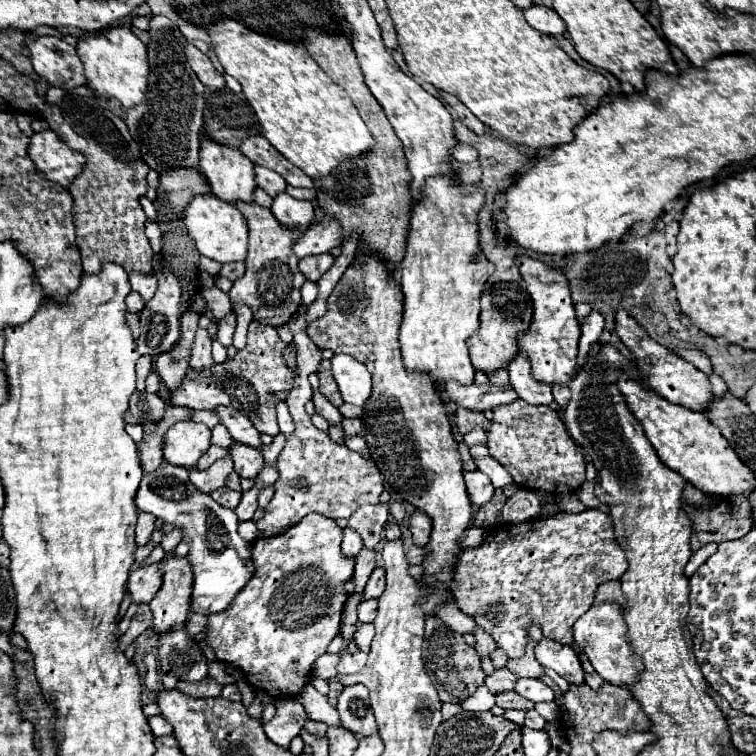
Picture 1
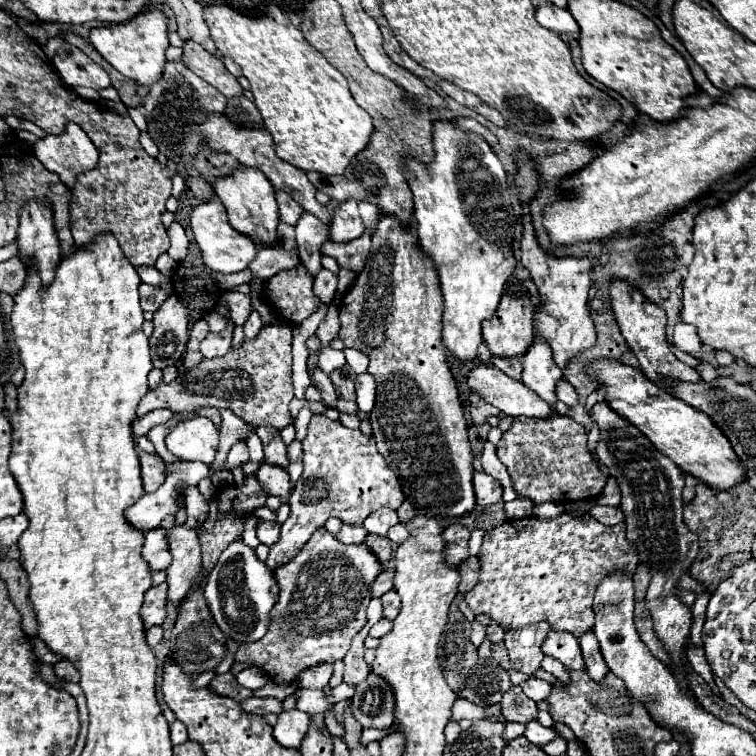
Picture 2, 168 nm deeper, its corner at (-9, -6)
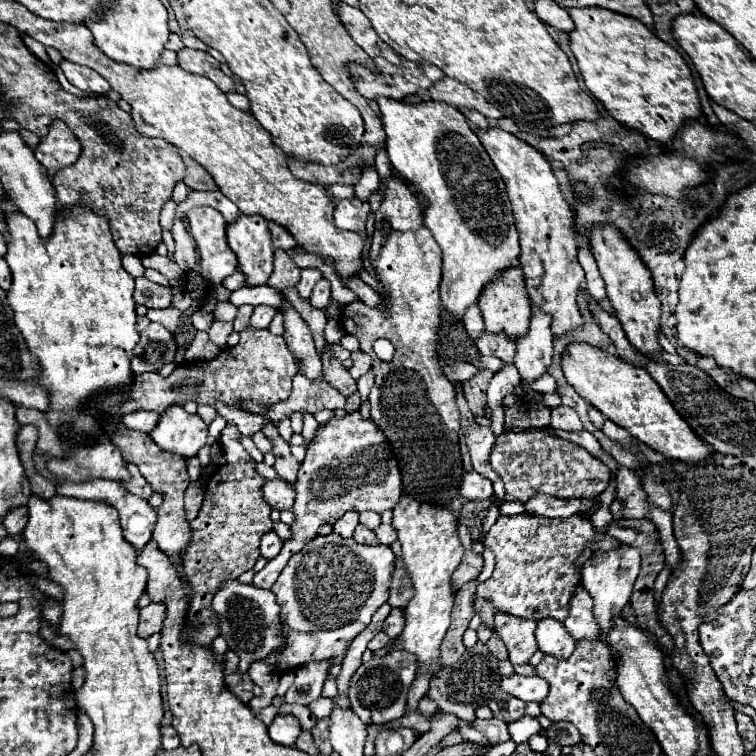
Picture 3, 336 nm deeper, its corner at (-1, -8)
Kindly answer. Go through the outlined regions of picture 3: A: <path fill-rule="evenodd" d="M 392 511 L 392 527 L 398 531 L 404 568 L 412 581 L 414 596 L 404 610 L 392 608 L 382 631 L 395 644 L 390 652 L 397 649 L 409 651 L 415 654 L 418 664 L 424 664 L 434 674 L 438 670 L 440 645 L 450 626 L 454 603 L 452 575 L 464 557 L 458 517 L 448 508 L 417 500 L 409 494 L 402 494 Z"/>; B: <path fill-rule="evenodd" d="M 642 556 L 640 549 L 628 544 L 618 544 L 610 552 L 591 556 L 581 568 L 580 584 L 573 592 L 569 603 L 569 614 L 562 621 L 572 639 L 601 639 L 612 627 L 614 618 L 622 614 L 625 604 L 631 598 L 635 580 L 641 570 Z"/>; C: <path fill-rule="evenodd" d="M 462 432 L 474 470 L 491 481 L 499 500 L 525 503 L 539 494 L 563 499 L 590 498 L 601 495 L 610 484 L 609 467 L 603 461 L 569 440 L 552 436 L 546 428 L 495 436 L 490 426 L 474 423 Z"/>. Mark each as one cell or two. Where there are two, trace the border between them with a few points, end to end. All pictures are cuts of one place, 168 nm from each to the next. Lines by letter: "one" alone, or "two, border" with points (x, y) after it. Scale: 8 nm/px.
A: two, border (404, 610), (404, 626), (400, 634), (393, 640)
B: two, border (580, 583), (592, 598), (592, 613), (598, 629), (603, 634)
C: two, border (496, 436), (491, 447), (488, 462), (501, 479), (504, 499)

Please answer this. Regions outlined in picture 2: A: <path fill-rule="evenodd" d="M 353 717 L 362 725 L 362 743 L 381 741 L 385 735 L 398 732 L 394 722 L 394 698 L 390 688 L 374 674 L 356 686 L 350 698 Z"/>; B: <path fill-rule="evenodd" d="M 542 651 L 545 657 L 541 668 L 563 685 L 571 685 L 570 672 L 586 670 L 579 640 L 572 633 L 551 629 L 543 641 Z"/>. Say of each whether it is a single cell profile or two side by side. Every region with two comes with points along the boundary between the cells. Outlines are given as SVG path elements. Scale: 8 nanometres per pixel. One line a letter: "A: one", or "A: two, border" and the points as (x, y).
A: two, border (394, 722), (385, 729), (372, 726), (364, 728)
B: two, border (545, 656), (548, 655), (558, 660), (570, 671)

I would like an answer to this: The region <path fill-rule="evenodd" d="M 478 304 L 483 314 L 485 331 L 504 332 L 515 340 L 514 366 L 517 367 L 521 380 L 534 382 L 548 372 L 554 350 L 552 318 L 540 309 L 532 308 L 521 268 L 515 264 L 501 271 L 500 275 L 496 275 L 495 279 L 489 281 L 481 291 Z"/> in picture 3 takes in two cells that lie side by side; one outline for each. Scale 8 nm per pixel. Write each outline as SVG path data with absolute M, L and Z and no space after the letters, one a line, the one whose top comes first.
M516 264L504 269L500 275L489 281L481 291L478 304L483 314L485 331L504 332L514 340L527 332L533 313L532 304L527 294L523 271Z
M537 308L532 311L527 332L515 340L514 366L524 382L534 382L548 372L554 350L551 315Z

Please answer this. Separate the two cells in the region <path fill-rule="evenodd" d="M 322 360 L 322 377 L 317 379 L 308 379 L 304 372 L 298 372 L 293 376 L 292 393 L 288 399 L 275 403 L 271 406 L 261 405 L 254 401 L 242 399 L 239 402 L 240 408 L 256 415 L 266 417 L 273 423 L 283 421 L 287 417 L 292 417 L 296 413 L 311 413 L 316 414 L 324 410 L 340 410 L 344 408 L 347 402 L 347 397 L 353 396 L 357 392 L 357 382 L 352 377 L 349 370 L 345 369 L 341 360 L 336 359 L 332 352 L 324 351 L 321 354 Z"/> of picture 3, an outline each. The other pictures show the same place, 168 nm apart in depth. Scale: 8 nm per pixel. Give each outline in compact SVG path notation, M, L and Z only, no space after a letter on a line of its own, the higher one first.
M324 351L321 354L322 377L330 383L345 398L357 392L357 382L349 370L345 369L341 360L336 359L332 352Z
M304 372L293 376L292 393L288 399L271 406L261 405L254 401L242 399L240 408L256 415L266 417L273 423L283 421L296 413L316 414L324 410L340 410L347 402L337 389L325 381L324 377L308 379Z

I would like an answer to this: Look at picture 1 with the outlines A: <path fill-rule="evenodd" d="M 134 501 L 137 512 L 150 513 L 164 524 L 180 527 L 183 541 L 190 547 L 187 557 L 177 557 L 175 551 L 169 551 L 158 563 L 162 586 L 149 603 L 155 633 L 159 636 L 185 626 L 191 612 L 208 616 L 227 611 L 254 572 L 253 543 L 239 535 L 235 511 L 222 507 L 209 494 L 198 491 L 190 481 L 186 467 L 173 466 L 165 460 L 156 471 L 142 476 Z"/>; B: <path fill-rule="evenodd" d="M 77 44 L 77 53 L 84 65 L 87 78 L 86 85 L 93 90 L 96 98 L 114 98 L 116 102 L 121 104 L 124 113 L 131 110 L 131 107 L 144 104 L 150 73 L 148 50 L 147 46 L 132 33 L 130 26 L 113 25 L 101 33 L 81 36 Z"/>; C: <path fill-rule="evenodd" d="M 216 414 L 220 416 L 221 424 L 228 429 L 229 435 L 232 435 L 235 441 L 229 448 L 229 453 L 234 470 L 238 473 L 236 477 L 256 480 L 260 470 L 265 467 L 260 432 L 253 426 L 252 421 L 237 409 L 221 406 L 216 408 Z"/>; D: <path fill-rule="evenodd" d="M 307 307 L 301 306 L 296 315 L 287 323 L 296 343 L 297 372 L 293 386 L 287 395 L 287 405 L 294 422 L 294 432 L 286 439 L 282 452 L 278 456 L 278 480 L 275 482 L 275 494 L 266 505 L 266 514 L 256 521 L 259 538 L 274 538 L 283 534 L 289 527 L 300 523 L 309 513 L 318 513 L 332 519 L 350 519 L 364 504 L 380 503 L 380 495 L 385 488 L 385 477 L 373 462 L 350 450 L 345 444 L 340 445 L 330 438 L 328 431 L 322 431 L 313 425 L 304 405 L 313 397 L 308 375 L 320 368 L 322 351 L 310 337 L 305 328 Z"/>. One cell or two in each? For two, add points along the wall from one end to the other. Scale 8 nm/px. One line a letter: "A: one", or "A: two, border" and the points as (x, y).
A: two, border (187, 557), (192, 569), (191, 611)
B: one
C: two, border (235, 443), (247, 444), (260, 450)
D: one

